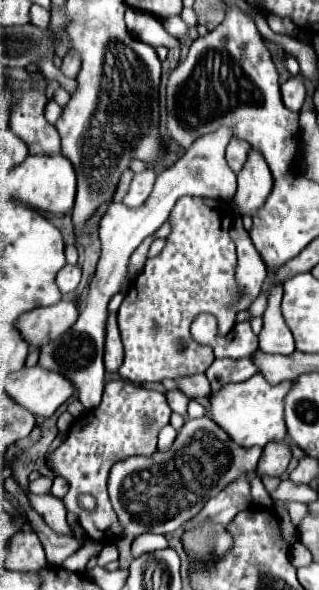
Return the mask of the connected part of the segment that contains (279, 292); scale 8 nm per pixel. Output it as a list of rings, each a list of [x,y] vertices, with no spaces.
[[[273,282],[267,288],[267,310],[263,314],[263,330],[259,334],[259,350],[267,354],[293,354],[295,342],[291,330],[287,328],[281,316],[281,298],[283,298],[283,284]]]

